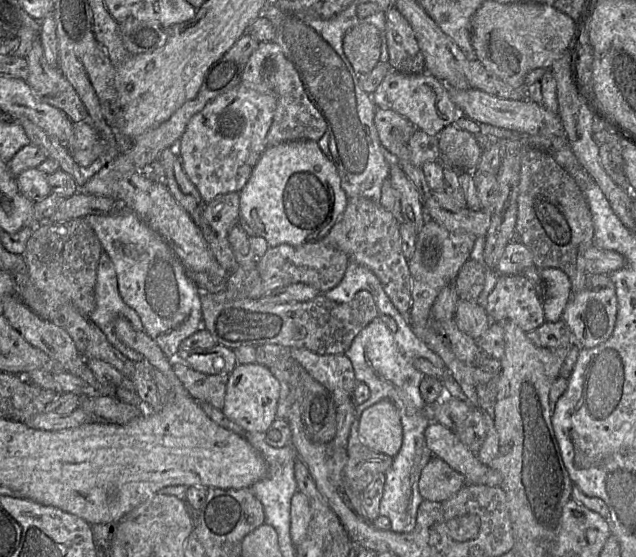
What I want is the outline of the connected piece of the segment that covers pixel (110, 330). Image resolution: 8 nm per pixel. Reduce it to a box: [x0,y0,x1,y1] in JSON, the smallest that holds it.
[89,250,144,363]

